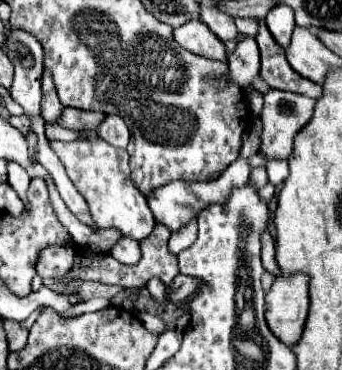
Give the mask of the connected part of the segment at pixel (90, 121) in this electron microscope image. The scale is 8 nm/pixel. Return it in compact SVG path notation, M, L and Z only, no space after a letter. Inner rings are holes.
M65 107L63 115L59 119L59 125L67 127L67 129L73 129L73 131L91 131L91 129L97 129L103 123L103 119L105 119L103 113Z

